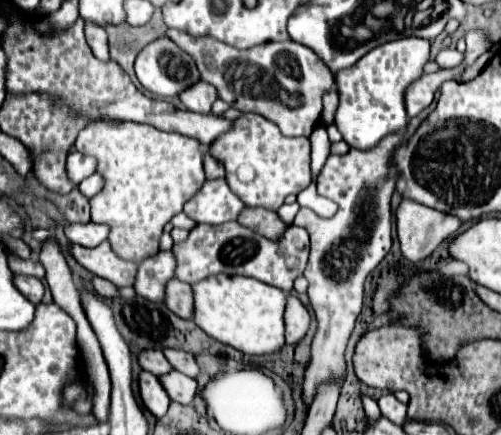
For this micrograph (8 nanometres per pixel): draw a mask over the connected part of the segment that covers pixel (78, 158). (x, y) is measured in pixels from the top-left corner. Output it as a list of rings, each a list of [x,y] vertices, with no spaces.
[[[77,151],[75,153],[69,153],[65,171],[67,171],[69,181],[73,185],[79,185],[85,177],[89,177],[89,175],[95,173],[95,159],[89,159],[85,155],[79,155]]]

